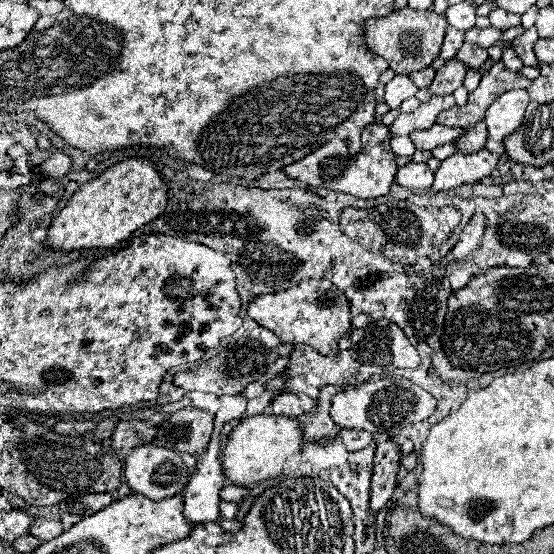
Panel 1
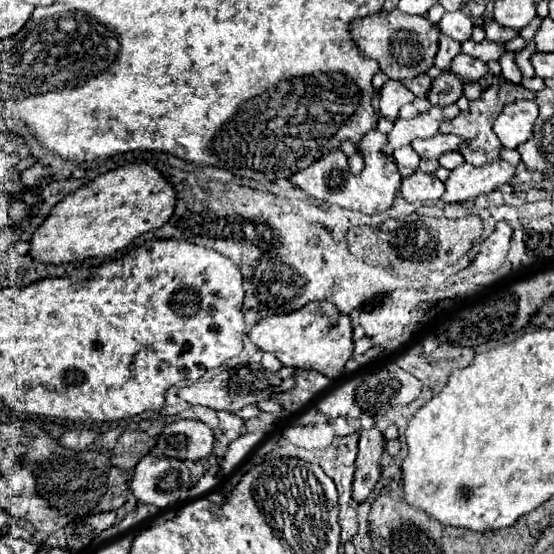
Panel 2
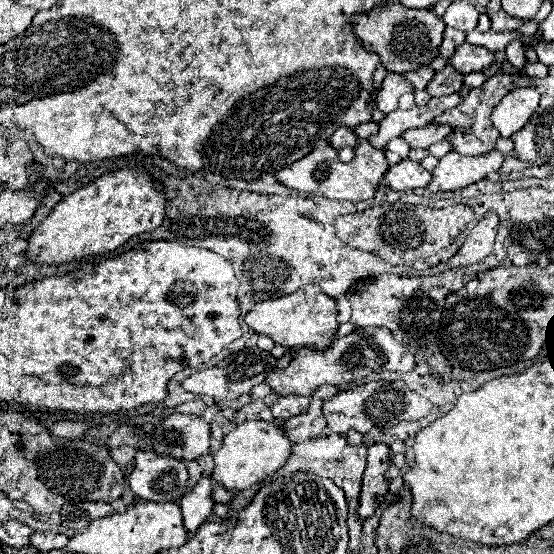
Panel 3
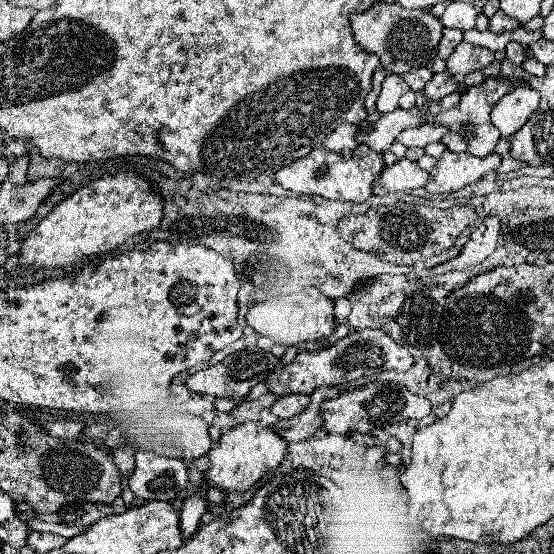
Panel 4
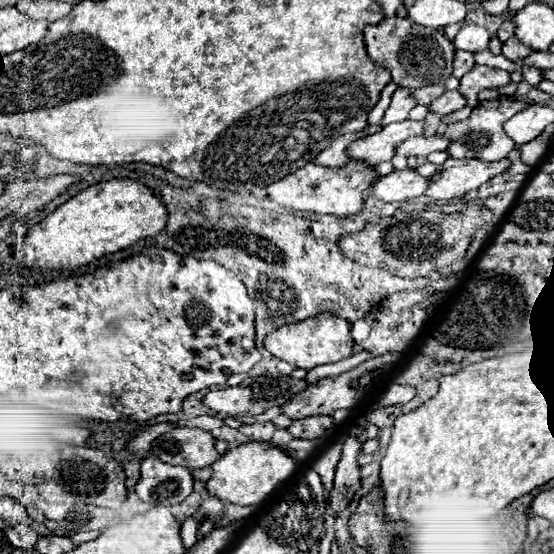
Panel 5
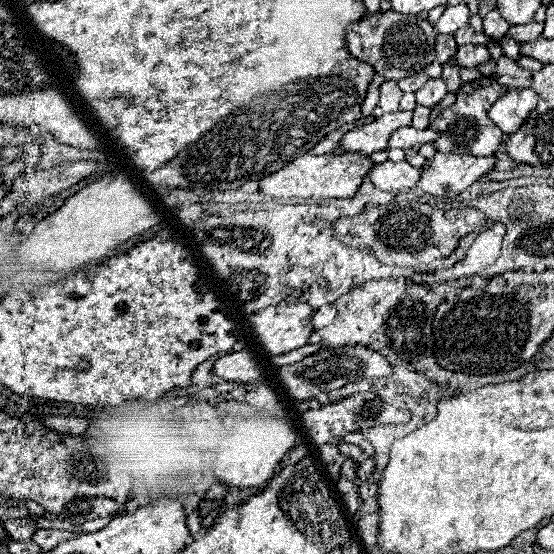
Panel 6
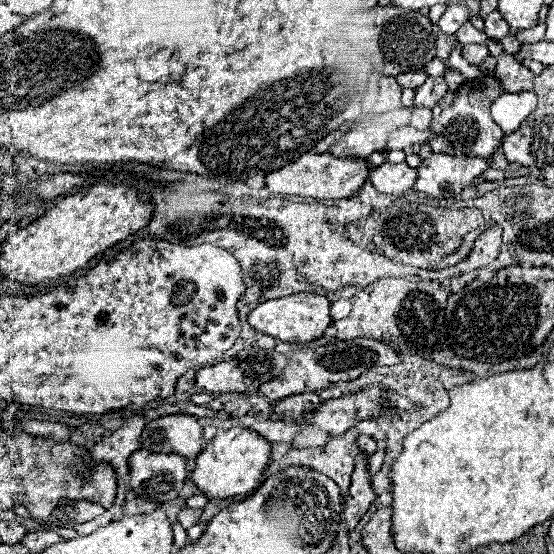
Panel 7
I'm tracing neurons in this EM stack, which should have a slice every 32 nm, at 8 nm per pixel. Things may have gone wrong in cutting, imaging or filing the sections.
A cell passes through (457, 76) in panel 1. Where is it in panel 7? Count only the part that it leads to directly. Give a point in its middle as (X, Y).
(428, 96)

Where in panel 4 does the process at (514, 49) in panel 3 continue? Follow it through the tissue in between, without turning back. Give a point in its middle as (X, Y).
(517, 53)

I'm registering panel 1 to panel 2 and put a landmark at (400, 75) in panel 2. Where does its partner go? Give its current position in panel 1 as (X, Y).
(404, 71)

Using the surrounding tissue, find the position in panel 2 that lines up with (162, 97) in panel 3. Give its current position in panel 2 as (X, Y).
(162, 98)

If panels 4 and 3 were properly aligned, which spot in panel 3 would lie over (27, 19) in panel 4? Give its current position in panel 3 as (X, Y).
(27, 19)

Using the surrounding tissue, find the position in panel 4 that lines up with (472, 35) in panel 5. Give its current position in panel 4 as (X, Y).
(457, 13)

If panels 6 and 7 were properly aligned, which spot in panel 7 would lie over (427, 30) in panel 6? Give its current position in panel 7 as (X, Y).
(428, 27)

